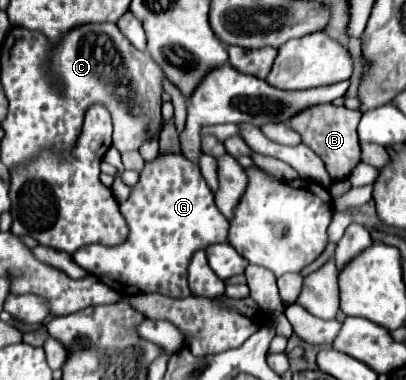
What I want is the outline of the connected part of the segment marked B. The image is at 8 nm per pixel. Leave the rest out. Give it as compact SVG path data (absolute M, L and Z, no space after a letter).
M321 104L313 106L313 110L305 110L289 122L293 130L297 130L303 138L303 144L309 146L323 162L333 180L345 180L353 172L353 168L361 162L361 146L357 138L357 124L361 120L359 110L349 110L345 106Z

